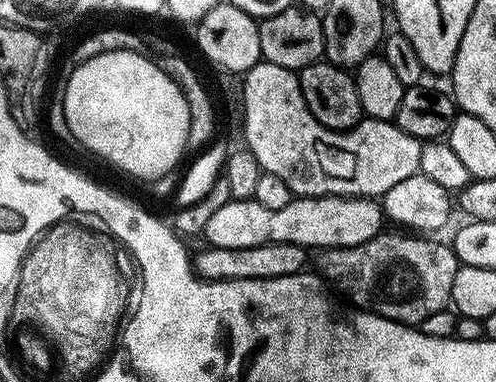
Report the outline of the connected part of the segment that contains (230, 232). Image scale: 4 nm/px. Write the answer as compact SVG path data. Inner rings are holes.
M295 196L288 203L288 207L280 207L272 211L272 207L264 207L256 200L235 201L231 199L215 211L212 219L208 219L204 230L209 244L216 248L250 248L260 247L262 244L298 244L311 250L325 251L328 249L343 249L364 243L383 232L384 210L377 200L368 197L299 197Z

